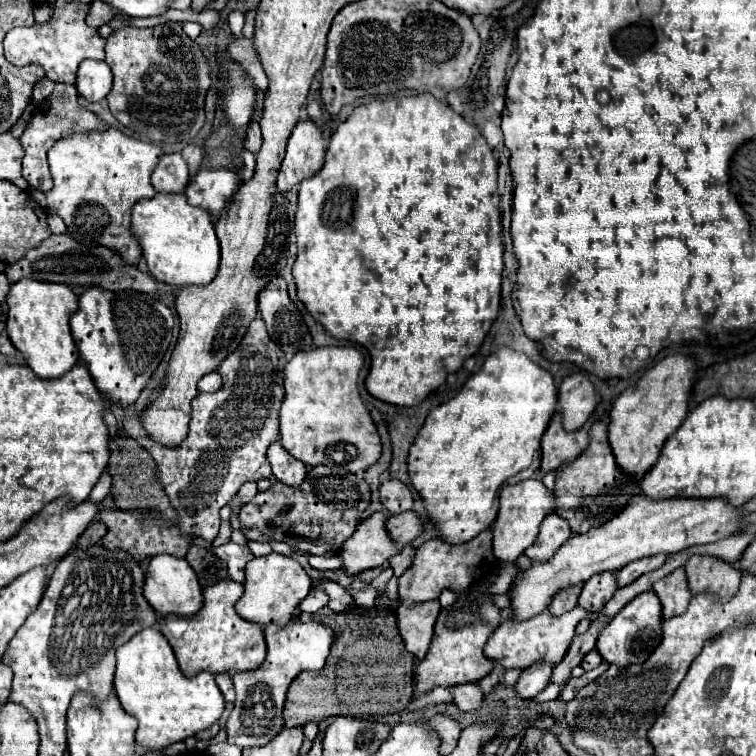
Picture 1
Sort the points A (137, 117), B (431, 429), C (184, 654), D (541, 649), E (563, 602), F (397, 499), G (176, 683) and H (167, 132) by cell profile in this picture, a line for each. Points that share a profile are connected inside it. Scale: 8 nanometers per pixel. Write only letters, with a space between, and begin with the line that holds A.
A H
B
C
D
E
F
G

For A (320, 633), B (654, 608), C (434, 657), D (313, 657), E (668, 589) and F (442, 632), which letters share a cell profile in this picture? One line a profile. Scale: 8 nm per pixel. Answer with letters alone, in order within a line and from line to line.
A D
B
C F
E

